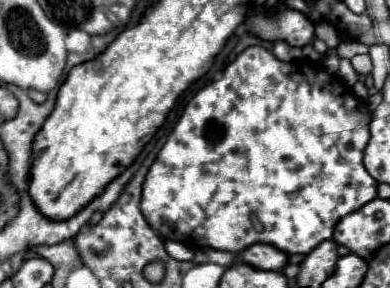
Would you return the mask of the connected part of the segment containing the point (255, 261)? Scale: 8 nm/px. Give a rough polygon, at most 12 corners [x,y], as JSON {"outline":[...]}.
{"outline":[[252,244],[240,260],[256,270],[282,270],[288,256],[270,244]]}

